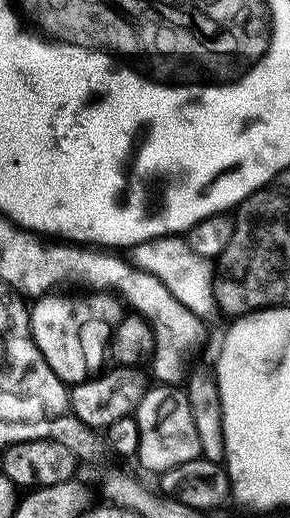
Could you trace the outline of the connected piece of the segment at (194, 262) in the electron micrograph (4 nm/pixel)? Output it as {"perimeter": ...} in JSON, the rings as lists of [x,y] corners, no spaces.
{"perimeter":[[[180,235],[157,236],[154,240],[134,245],[131,250],[131,262],[139,269],[158,277],[164,288],[170,290],[171,294],[196,316],[209,322],[215,314],[218,315],[219,309],[213,294],[214,265],[210,259],[193,252],[188,239]]]}

